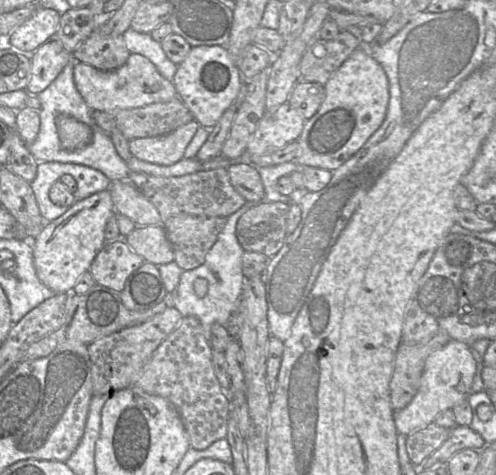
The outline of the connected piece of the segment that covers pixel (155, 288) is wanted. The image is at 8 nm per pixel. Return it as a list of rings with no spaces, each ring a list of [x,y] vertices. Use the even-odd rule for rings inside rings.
[[[144,262],[127,278],[120,297],[127,309],[144,311],[160,303],[166,293],[158,267]]]

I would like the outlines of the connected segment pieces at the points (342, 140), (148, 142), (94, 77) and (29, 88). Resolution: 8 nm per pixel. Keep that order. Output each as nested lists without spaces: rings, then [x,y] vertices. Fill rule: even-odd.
[[[365,45],[355,49],[324,85],[325,97],[318,111],[304,123],[297,139],[299,155],[293,160],[301,167],[334,171],[352,157],[385,120],[389,104],[387,75]]]
[[[192,120],[166,135],[129,140],[129,151],[133,157],[145,162],[173,165],[183,158],[199,126]]]
[[[130,53],[121,67],[111,71],[101,71],[89,64],[78,62],[73,69],[73,78],[78,92],[91,110],[137,108],[168,102],[178,97],[173,83],[164,78],[148,58],[140,54]]]
[[[55,38],[41,45],[31,58],[30,80],[25,88],[27,93],[36,95],[43,91],[72,57],[73,54]]]

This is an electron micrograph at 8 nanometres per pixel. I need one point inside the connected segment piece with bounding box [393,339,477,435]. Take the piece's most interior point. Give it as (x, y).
(446, 380)

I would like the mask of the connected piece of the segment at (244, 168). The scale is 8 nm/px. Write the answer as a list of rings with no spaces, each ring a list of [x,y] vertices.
[[[234,164],[227,171],[232,186],[247,202],[260,203],[263,200],[264,186],[254,165]]]

